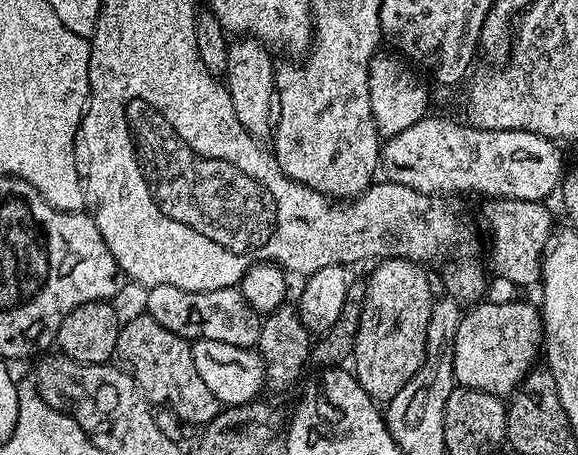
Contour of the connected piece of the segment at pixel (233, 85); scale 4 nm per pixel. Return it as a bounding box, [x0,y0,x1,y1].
[225,37,279,141]

